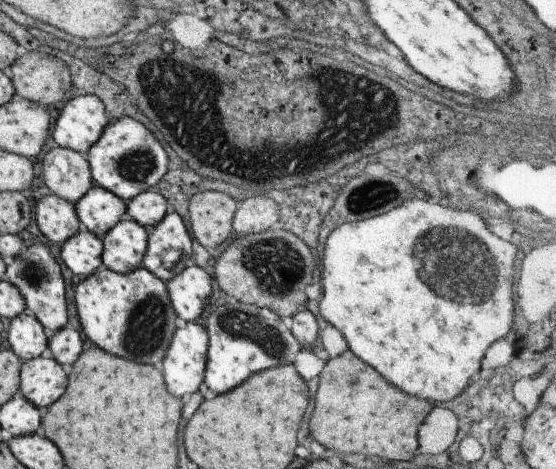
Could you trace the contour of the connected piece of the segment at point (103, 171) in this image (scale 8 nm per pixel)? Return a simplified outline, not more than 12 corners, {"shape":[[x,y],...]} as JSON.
{"shape":[[138,119],[109,121],[85,154],[96,185],[129,202],[168,157]]}

